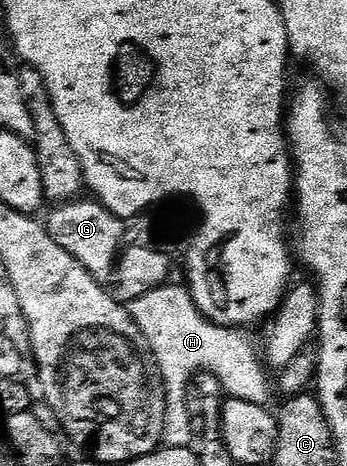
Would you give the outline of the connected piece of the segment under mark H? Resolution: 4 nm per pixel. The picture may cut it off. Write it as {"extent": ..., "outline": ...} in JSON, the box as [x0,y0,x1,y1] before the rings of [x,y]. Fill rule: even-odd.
{"extent":[128,285,274,447],"outline":[[[155,285],[146,294],[133,298],[128,304],[132,320],[144,332],[148,344],[154,353],[154,359],[162,373],[166,385],[166,446],[189,447],[190,443],[190,410],[186,407],[186,390],[191,389],[192,379],[198,372],[212,372],[222,384],[223,391],[232,398],[246,400],[248,403],[267,405],[269,398],[274,394],[274,388],[265,374],[267,371],[261,362],[259,353],[256,354],[254,340],[247,329],[239,327],[218,326],[202,315],[194,302],[189,289],[182,286]]]}

